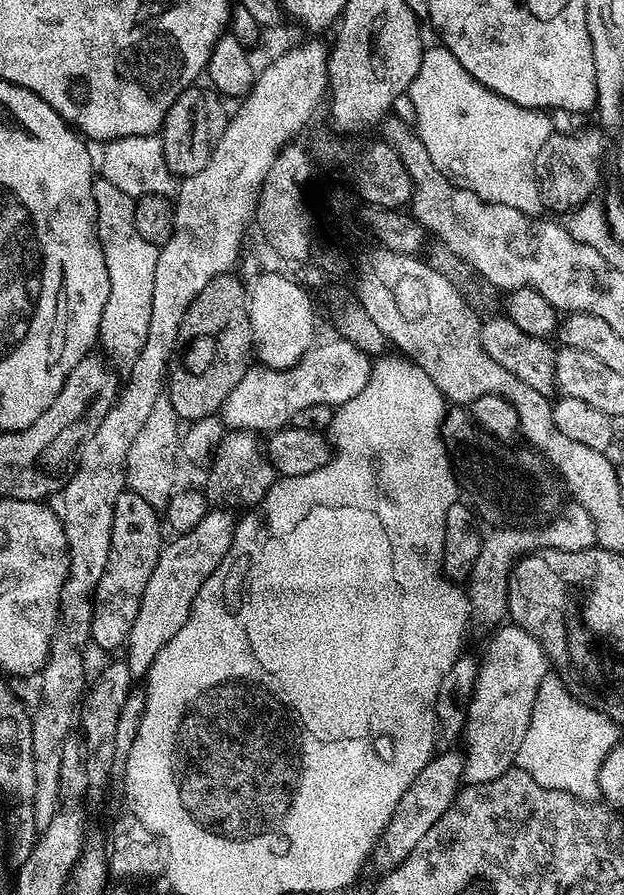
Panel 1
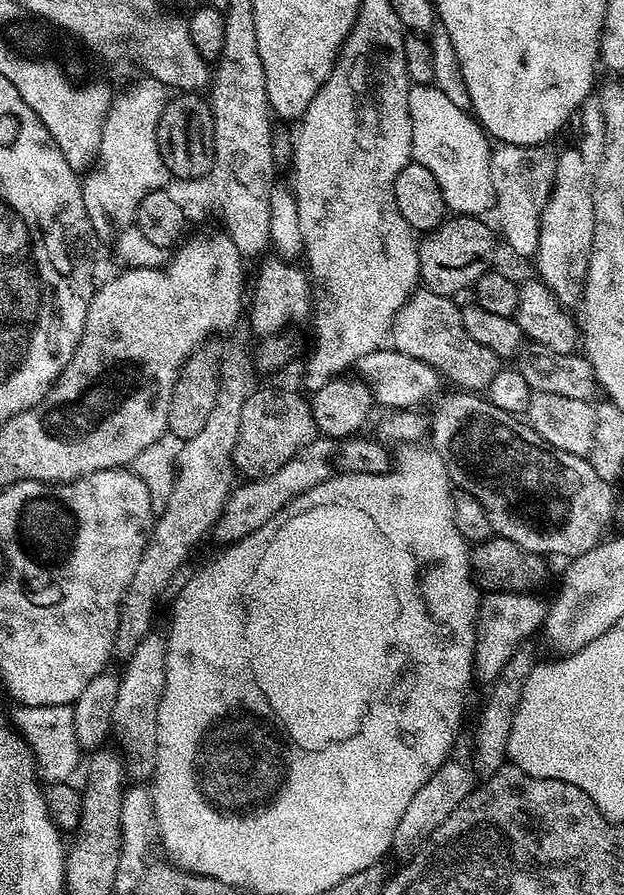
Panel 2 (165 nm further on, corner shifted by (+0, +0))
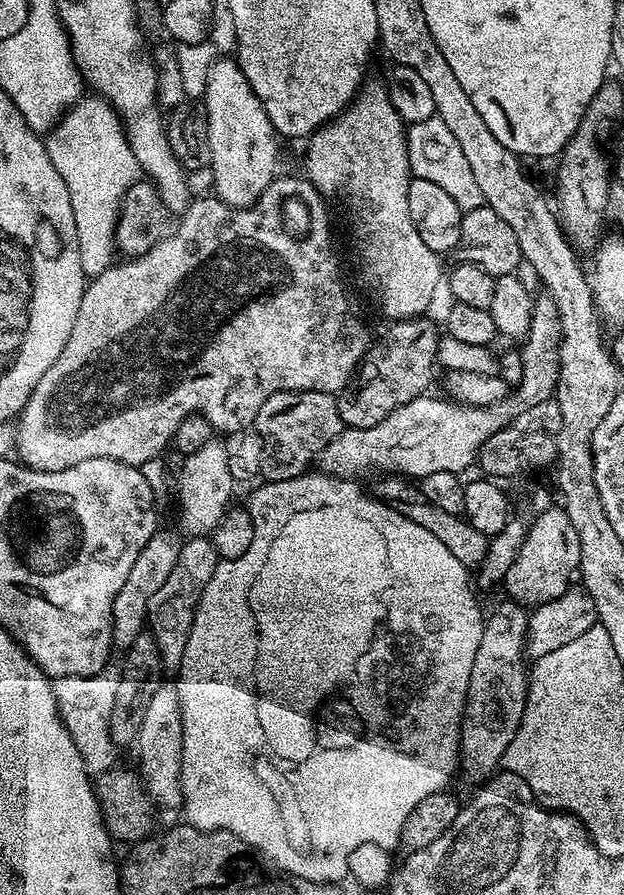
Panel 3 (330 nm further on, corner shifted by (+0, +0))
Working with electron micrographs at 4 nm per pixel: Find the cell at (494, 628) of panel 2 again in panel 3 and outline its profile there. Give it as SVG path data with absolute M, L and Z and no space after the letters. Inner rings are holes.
M549 506L549 508L544 512L536 512L534 518L536 518L536 521L531 521L531 524L528 527L528 534L527 536L525 536L524 541L522 542L522 546L520 547L518 554L514 558L514 562L510 564L510 570L506 572L502 581L502 588L505 588L505 590L508 591L507 595L511 597L512 600L516 601L516 603L523 606L545 604L546 602L550 602L554 598L562 598L562 594L566 594L566 590L573 583L572 572L574 576L574 573L580 567L580 543L578 542L578 530L574 530L574 522L570 522L570 514L566 514L564 507Z

